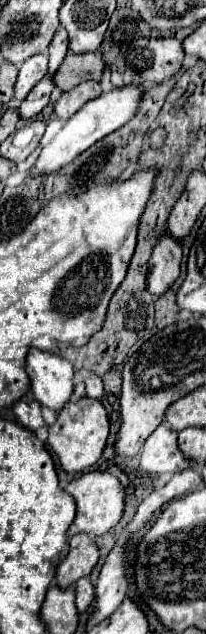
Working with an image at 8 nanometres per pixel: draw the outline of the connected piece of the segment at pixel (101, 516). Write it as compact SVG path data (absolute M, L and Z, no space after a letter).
M87 472L81 478L69 482L65 490L67 490L67 494L71 494L75 498L75 504L77 504L77 516L67 530L69 538L75 536L75 534L81 534L81 532L101 536L119 522L121 512L123 512L125 490L115 476L105 474L105 472Z

